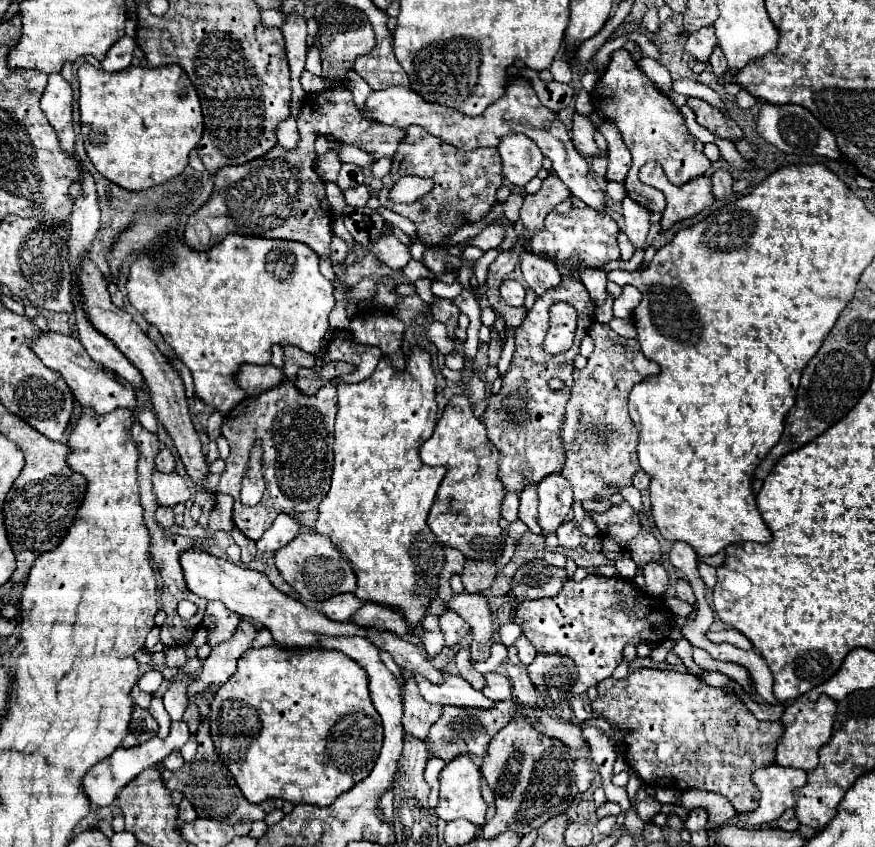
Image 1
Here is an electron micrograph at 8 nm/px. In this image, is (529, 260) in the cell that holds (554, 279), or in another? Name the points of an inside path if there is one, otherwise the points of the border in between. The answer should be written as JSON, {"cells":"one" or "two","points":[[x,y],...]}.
{"cells":"one","points":[[551,275]]}

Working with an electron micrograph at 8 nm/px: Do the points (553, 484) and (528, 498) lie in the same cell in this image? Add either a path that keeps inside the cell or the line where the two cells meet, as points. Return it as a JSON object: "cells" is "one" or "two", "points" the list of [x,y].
{"cells":"two","points":[[537,484],[537,492],[539,495],[538,515],[540,527],[542,528],[541,533]]}

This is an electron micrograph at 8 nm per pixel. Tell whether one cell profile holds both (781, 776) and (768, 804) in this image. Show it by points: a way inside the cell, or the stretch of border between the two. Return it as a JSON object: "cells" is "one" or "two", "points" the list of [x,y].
{"cells":"one","points":[[769,786]]}

